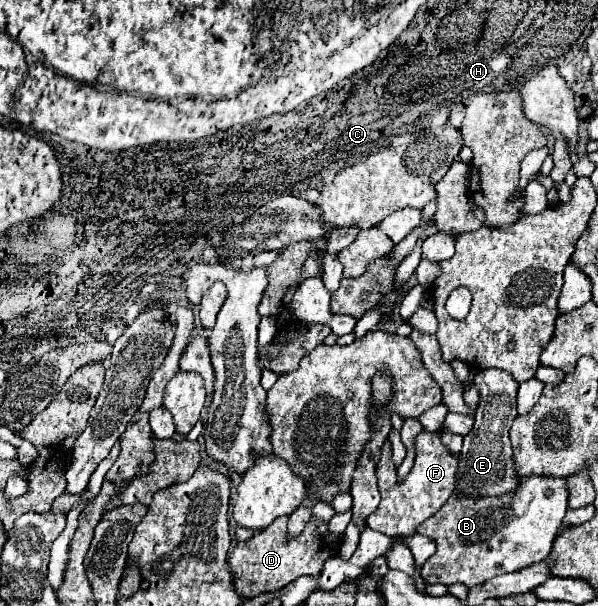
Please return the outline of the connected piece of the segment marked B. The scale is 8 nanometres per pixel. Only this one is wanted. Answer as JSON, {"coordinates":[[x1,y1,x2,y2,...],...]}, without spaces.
{"coordinates":[[518,476,516,490,504,496,470,498,454,492,452,498,416,530,436,542,436,554,430,556,422,568,426,584,460,582,474,588,494,576,518,572,542,562,568,510,566,484,566,478,556,476]]}

